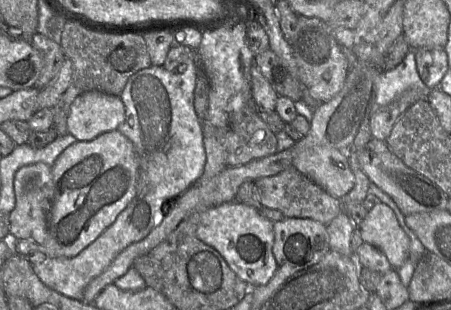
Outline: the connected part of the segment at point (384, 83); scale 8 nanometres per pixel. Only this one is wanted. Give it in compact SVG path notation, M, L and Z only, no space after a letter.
M410 50L403 61L390 71L375 70L373 97L376 106L386 106L396 100L405 90L418 90L423 99L431 92L421 79L416 63L415 50Z

